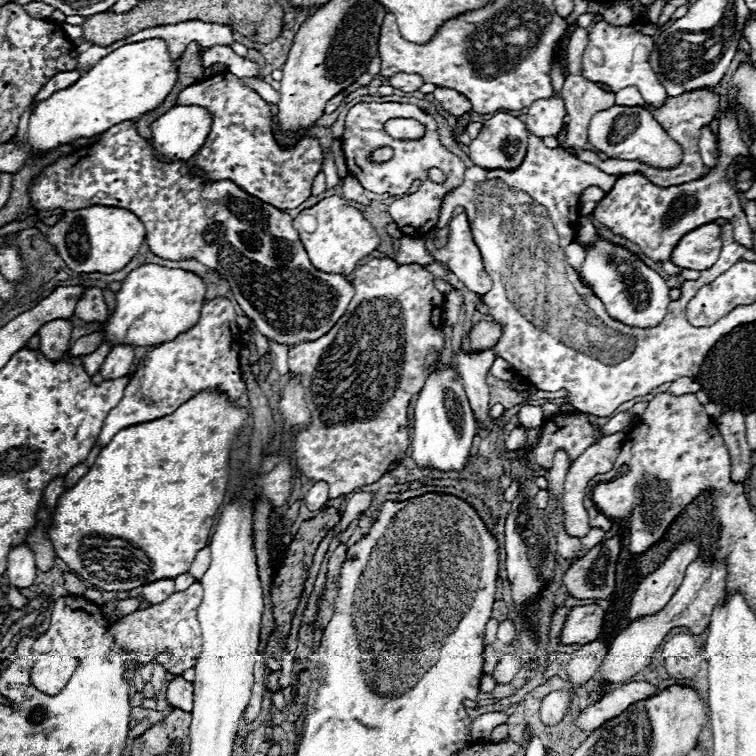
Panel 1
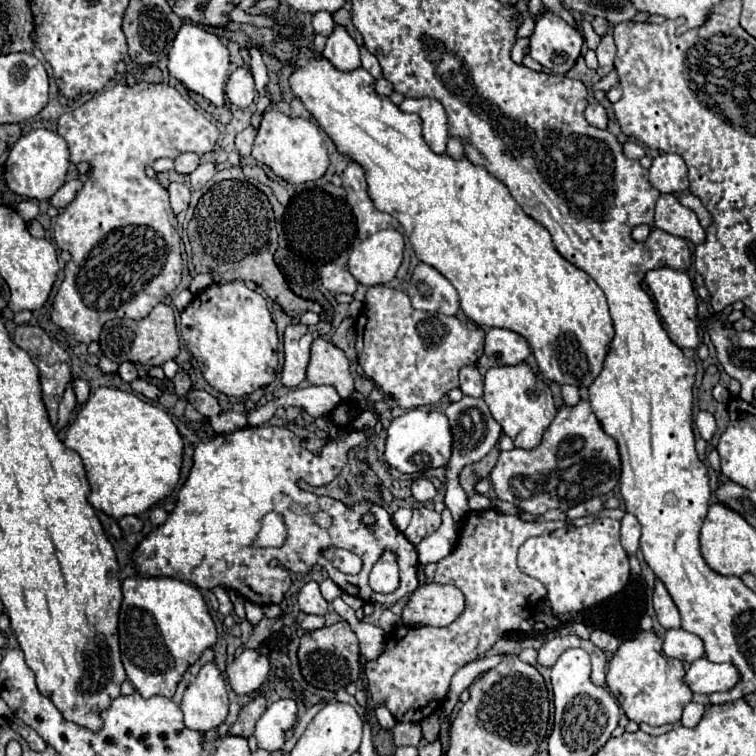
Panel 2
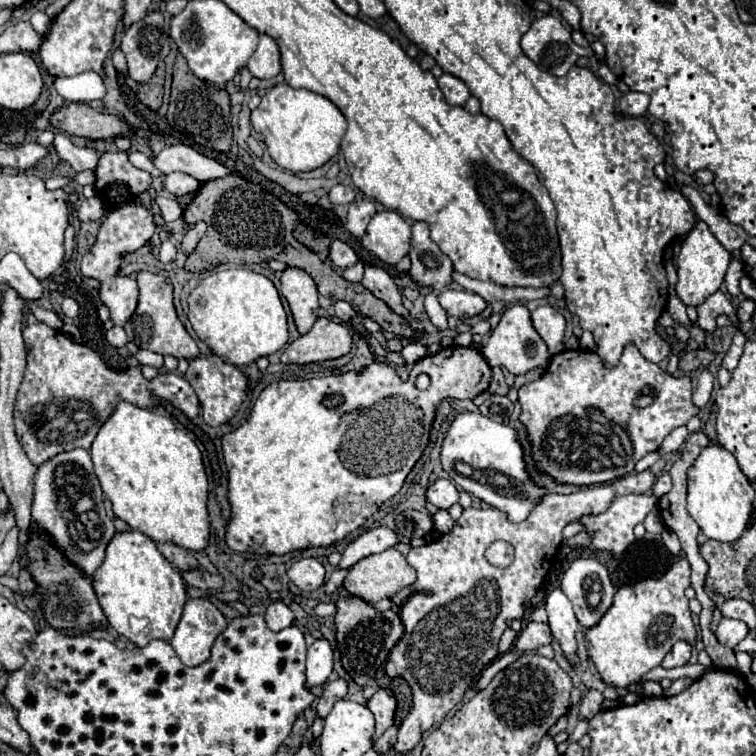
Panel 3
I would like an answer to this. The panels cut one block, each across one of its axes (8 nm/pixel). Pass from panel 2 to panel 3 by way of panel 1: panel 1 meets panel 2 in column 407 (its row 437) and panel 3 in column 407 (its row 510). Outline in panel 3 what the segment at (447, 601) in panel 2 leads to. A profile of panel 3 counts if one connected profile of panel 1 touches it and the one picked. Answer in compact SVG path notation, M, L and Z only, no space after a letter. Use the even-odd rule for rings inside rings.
M388 548L388 550L380 552L380 554L370 554L370 556L362 558L360 562L356 562L354 566L350 566L348 574L344 578L344 588L350 594L360 596L366 602L374 604L374 602L378 602L382 598L394 596L402 588L414 584L414 580L416 580L416 570L406 562L406 558L402 556L402 552L396 550L396 548Z

